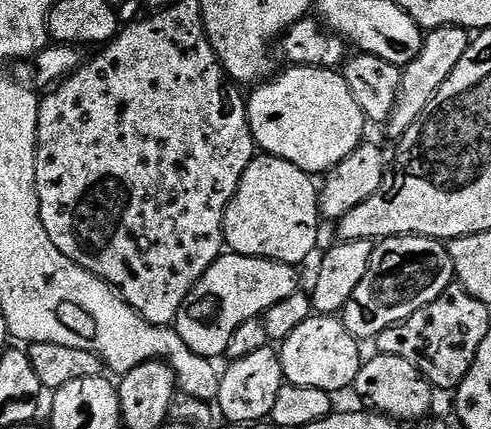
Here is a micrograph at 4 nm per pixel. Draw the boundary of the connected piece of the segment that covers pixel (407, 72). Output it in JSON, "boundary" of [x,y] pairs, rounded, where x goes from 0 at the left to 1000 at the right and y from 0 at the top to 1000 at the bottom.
{"boundary":[[[937,63],[878,68],[862,84],[855,128],[847,128],[847,138],[839,138],[839,147],[831,147],[819,161],[815,212],[807,221],[807,249],[798,249],[794,280],[782,291],[782,301],[788,301],[802,324],[819,322],[831,305],[831,296],[839,296],[839,287],[859,275],[872,240],[880,240],[888,212],[904,203],[904,184],[912,184],[912,175],[929,166],[929,147],[945,138],[945,119],[953,119],[959,93],[959,70]]]}

